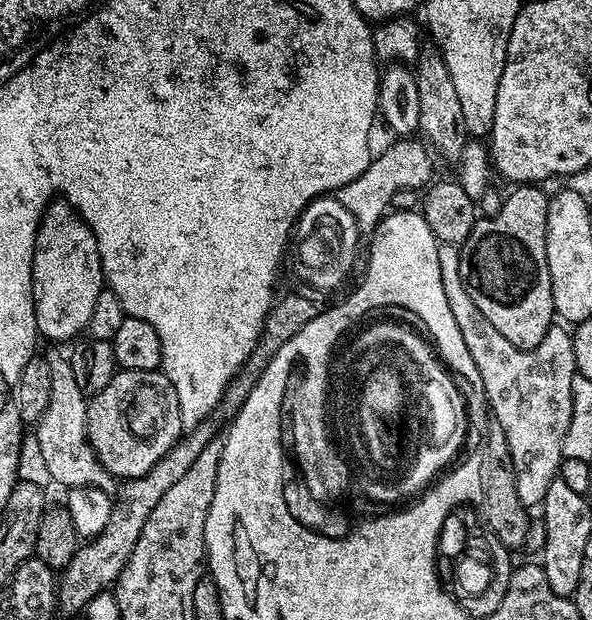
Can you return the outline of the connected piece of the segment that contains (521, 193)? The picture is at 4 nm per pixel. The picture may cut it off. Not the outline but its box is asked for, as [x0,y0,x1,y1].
[460,184,556,350]

